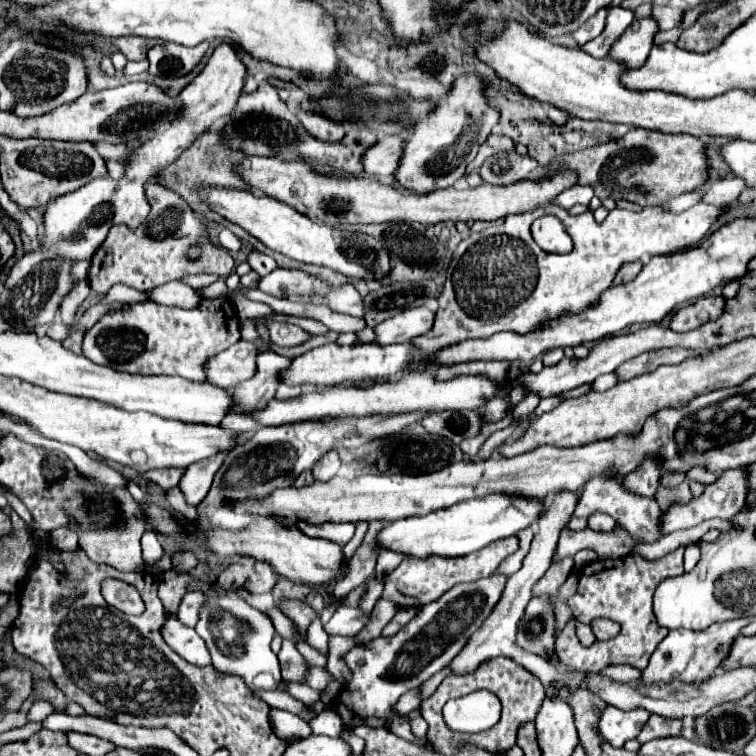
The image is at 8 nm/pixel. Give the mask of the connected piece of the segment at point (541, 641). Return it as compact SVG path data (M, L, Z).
M532 596L526 612L518 624L516 646L542 656L546 662L554 650L556 642L556 618L550 604L550 596Z

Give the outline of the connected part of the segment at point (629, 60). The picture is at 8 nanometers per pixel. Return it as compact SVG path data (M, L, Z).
M652 16L634 20L620 36L620 40L612 44L610 58L626 62L626 66L642 66L642 62L646 62L652 50L656 34L658 34L658 24Z

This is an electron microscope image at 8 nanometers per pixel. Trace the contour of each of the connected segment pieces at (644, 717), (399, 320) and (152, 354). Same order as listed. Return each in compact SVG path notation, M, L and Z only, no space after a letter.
M606 706L600 716L600 732L610 746L622 748L628 740L636 740L650 716L652 714L644 708L634 708L626 712L614 706Z
M426 306L404 310L402 314L378 324L374 330L380 344L404 344L412 338L426 334L434 324L434 312Z
M204 300L198 308L192 310L146 302L146 304L132 304L130 310L110 312L104 318L100 318L100 322L86 332L82 350L84 356L90 358L92 362L98 362L100 366L110 366L114 370L126 370L130 374L178 374L182 378L202 382L206 380L204 366L208 364L208 360L218 356L222 350L230 348L238 340L240 340L238 320L236 316L234 324L232 320L228 320L228 316L220 310L220 300Z

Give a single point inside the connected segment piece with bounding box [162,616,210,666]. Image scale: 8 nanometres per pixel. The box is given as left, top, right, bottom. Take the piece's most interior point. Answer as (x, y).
(184, 640)

